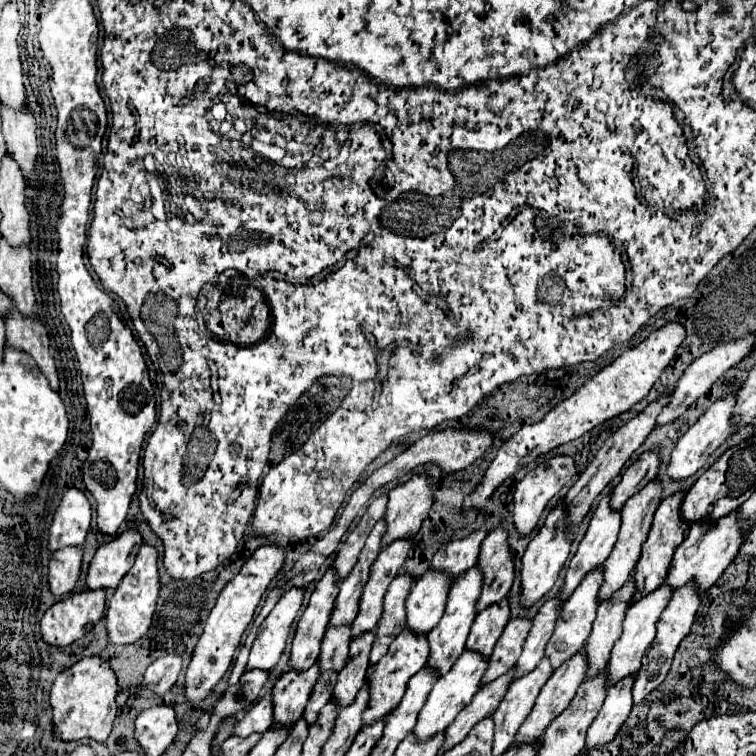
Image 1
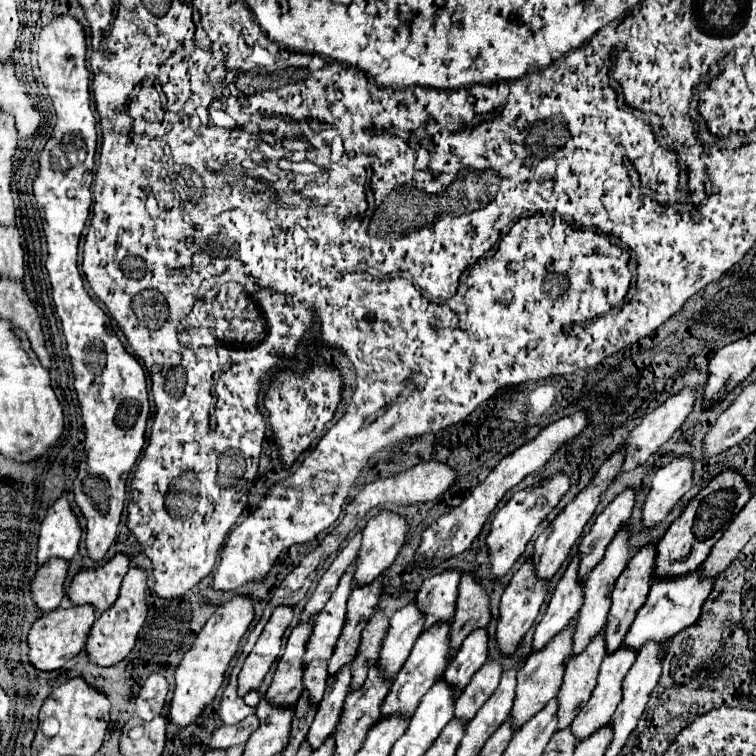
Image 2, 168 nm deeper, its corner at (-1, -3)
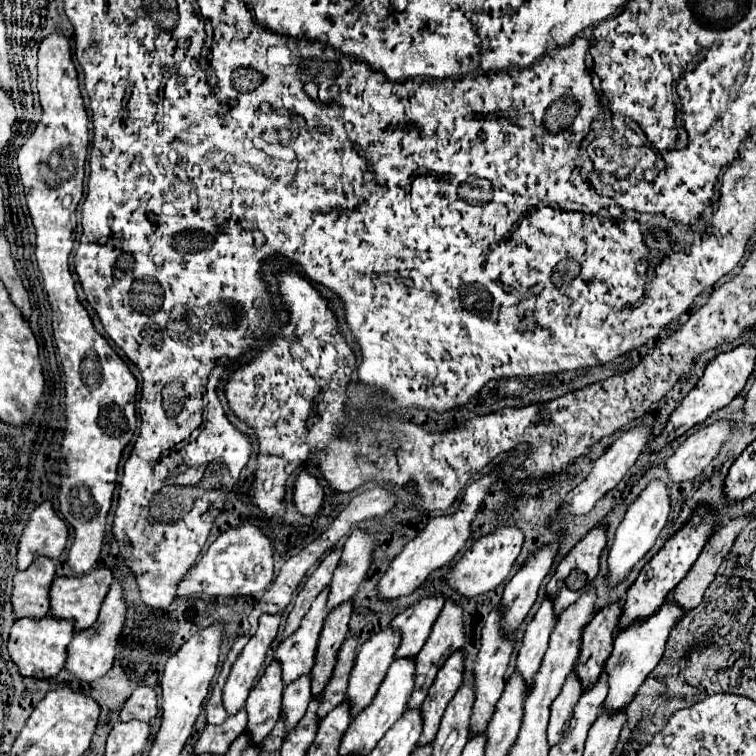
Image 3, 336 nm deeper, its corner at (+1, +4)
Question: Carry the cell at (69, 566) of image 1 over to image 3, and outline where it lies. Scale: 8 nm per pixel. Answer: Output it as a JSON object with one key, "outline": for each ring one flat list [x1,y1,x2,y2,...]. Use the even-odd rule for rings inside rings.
{"outline":[[36,557,26,571,14,577,12,605,16,619,46,617,50,613,50,585,56,575,56,565,48,557]]}

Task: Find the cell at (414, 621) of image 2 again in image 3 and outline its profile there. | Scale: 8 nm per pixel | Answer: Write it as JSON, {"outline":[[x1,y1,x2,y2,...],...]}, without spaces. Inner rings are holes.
{"outline":[[388,625,384,631,376,633,360,647,346,695,354,717,372,703,374,693,378,693,378,687,394,661,400,641,402,635,398,629]]}

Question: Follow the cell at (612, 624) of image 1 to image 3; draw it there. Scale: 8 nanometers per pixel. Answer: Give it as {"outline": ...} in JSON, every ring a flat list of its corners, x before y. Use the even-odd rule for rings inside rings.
{"outline":[[570,673,564,681,560,695,554,699,554,703,550,707,550,725,548,725,550,745,554,745,554,743,558,743,558,739,562,739,562,733,566,731,566,725,572,717,574,705,580,695,582,695,582,683,578,681,578,675]]}

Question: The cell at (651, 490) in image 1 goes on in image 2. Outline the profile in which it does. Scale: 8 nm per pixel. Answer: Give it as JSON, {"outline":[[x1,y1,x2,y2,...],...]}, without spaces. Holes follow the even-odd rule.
{"outline":[[622,528,616,534,616,538,612,540,612,544,608,546,604,560,584,580,584,586,586,586,586,590,584,590,584,602,582,602,582,608,580,608,580,612,576,616,576,628,574,628,574,634,572,634,572,654,566,658,566,662,570,658,578,656,588,646,588,642,596,634,600,634,600,630,604,628,606,616,608,616,608,608,610,608,610,594,612,594,612,588,614,588,614,582,618,580,618,576,622,574,622,570,626,568,626,564,630,560,630,552,628,552,628,544,626,544,628,538,630,538,630,534,626,532,626,528]]}

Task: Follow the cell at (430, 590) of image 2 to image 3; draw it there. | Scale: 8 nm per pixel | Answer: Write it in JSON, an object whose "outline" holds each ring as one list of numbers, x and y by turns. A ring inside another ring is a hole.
{"outline":[[426,595,392,619,390,625,402,633,402,645,398,647,396,657,414,657,424,647,442,605,442,595]]}

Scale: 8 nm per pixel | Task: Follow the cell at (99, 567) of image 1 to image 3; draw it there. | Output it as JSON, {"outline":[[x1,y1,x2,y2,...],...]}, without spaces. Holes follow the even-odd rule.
{"outline":[[98,567,86,575,76,575,76,577,56,577,50,587,50,597,52,597,50,615,58,617,58,619,74,619,76,631,88,629,98,619,98,613,100,613,104,597,108,595,110,583,112,583,110,567]]}

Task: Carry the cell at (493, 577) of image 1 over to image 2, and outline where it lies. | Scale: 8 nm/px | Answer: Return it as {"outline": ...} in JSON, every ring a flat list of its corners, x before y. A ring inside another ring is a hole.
{"outline":[[466,574,458,584,456,614,450,622,450,658,456,656,462,640,476,628,486,628,490,622,488,594,484,586,472,576]]}

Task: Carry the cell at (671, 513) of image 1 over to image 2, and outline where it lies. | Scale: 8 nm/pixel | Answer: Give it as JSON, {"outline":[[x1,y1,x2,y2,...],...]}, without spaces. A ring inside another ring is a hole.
{"outline":[[644,546,640,552,636,552,636,556,628,562,626,570,620,574,620,578,614,584,612,590,612,606,608,612,608,620,606,620,606,628,604,628,604,642,606,642,606,654,616,652,616,648,622,646,624,634,628,632,632,620,636,618,636,612,642,608,644,598,648,596,648,588,652,584,652,568,654,568,654,560,656,560,656,546]]}

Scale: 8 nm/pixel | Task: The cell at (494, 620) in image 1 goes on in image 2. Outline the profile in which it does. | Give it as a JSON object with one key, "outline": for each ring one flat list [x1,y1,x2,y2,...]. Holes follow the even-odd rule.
{"outline":[[476,630,462,642,456,658,446,668,444,678,452,680,456,688,464,690,472,674,480,670,482,664,486,662,486,656,488,656,488,634,486,630]]}

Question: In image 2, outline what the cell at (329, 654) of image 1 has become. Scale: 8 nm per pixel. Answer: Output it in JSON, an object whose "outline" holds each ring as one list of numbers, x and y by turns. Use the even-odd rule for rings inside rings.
{"outline":[[316,660,304,670,304,690,308,692,310,704,318,704,322,700,324,686,326,686,326,680,328,680,326,668,328,668,328,662]]}

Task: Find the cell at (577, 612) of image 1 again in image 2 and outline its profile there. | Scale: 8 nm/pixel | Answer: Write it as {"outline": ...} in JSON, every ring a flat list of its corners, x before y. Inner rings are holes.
{"outline":[[570,624,570,628,566,628,564,632,560,632,544,650,530,654,528,660,524,662,524,666,520,668,518,684,516,684,516,698,514,698,514,706,510,710,512,730,522,728,528,722,528,718,532,718,536,712,540,712,552,698,556,698,556,694,562,686,564,658,570,656,570,652,572,652,572,632,574,632,574,624]]}

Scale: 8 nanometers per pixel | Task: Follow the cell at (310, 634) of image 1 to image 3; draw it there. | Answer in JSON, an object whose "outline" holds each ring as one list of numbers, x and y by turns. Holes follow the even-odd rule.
{"outline":[[272,661,266,667,262,679,250,691,250,697,246,701,246,711,250,717,246,733,250,733,254,741,264,741,264,737,274,729,276,721,280,719,282,693,284,693,282,667,280,661]]}

